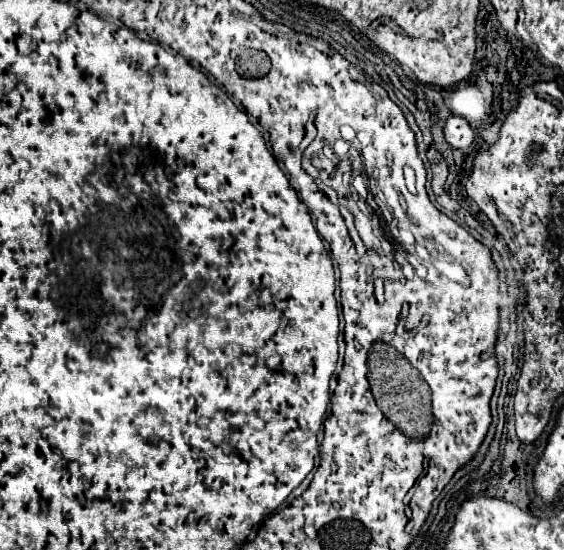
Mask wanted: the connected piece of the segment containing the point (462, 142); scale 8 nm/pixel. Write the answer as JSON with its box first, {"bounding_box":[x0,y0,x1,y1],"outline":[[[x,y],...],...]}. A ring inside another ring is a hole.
{"bounding_box":[444,115,474,149],"outline":[[[452,115],[444,123],[444,137],[454,149],[466,149],[474,141],[474,131],[470,129],[466,119]]]}

